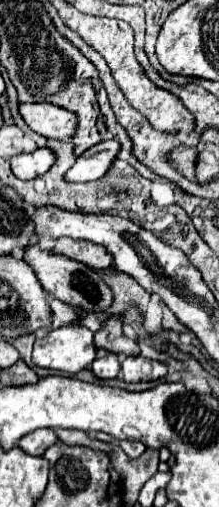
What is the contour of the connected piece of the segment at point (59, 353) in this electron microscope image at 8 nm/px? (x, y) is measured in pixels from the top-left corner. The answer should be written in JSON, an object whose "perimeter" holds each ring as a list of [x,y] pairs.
{"perimeter":[[[79,321],[37,339],[31,357],[37,367],[63,371],[67,375],[75,375],[81,369],[87,369],[93,359],[93,333]]]}

